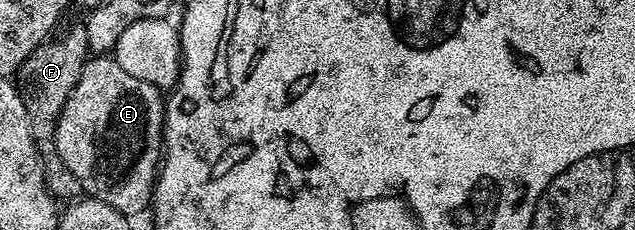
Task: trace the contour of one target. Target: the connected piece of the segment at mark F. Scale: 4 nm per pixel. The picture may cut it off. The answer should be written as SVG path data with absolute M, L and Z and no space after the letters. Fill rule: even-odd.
M79 23L72 29L61 33L37 46L29 55L29 59L25 59L25 63L19 68L17 74L17 88L25 103L25 111L29 115L29 127L35 140L35 146L38 147L39 155L43 159L43 171L47 175L47 189L51 192L52 197L67 203L78 198L84 192L84 188L65 167L59 154L55 152L55 132L61 111L73 87L77 87L77 79L81 79L83 66L89 60L89 50L86 24Z

